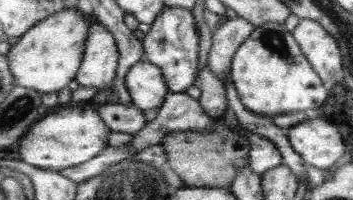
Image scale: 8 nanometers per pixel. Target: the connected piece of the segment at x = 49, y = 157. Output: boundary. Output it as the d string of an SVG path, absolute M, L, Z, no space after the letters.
M70 103L58 112L46 113L43 119L34 123L31 131L20 138L18 154L24 163L58 172L98 156L107 147L110 134L108 125L92 105Z

